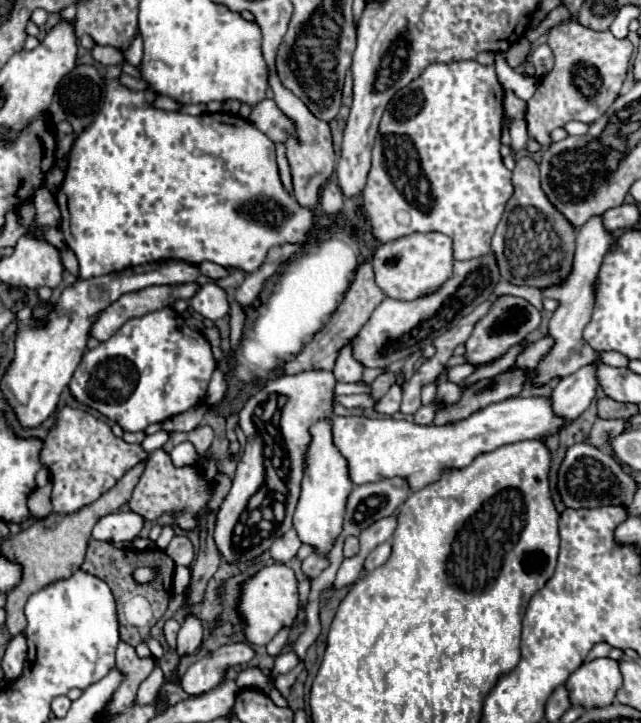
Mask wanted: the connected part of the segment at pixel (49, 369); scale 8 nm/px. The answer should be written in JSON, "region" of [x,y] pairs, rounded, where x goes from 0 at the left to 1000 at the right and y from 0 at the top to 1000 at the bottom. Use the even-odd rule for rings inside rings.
{"region":[[[257,360],[239,362],[223,368],[207,368],[189,376],[176,376],[167,382],[142,385],[142,387],[120,387],[111,398],[101,398],[89,429],[76,437],[70,451],[51,451],[48,426],[36,426],[27,434],[27,465],[23,465],[23,492],[11,506],[2,523],[2,545],[8,556],[20,564],[30,586],[45,592],[61,592],[89,564],[92,548],[98,537],[108,531],[126,492],[136,481],[139,454],[151,434],[179,418],[189,407],[211,404],[229,396],[251,396],[251,393],[279,393],[279,390],[304,390],[310,385],[310,371],[301,365],[289,365],[279,360]]]}

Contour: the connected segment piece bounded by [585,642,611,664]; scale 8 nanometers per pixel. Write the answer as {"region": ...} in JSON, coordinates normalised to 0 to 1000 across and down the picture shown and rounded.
{"region":[[[944,888],[928,891],[928,893],[925,893],[925,899],[919,902],[919,907],[913,910],[913,918],[916,918],[916,916],[925,916],[925,913],[931,913],[931,910],[944,910],[944,907],[950,905],[950,899],[953,899],[953,893],[950,893],[950,891],[944,891]]]}

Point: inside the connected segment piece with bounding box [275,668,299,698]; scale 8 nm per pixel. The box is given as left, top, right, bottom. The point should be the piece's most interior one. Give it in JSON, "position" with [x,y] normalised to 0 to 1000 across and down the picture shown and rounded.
{"position":[441,945]}

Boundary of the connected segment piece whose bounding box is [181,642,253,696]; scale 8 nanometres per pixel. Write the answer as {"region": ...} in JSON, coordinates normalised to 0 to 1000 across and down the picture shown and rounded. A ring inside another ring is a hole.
{"region":[[[382,888],[357,891],[342,896],[335,905],[323,905],[310,916],[298,918],[282,938],[282,952],[295,963],[307,963],[332,954],[351,935],[360,918],[388,918],[395,910],[395,896]]]}

